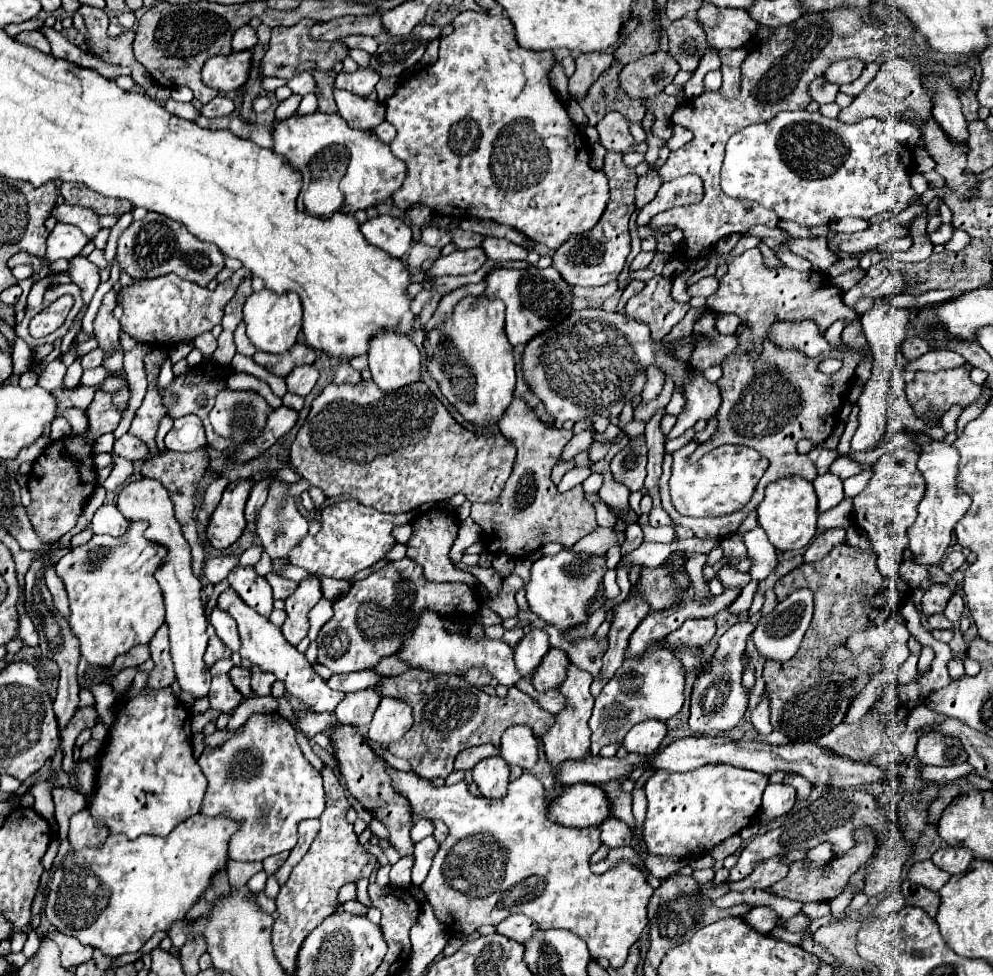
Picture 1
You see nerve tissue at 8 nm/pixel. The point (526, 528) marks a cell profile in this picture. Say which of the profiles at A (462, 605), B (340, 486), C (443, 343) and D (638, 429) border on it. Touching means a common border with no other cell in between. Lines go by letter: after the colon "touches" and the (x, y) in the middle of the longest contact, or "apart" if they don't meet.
A: apart
B: touches (510, 473)
C: touches (507, 409)
D: apart

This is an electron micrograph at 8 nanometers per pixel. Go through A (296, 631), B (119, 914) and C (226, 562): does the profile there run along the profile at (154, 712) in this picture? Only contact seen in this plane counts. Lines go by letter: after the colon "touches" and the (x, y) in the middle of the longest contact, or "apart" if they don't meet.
A: apart
B: touches (153, 834)
C: apart

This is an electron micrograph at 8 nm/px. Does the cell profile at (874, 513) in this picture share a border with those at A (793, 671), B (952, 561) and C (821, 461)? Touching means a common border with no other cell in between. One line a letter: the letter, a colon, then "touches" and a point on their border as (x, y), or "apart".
A: touches (880, 571)
B: apart
C: apart

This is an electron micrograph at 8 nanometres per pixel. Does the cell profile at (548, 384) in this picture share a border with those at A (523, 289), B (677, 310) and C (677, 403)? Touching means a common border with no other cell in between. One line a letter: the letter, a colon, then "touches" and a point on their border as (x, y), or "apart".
A: touches (544, 329)
B: touches (644, 322)
C: touches (684, 401)

